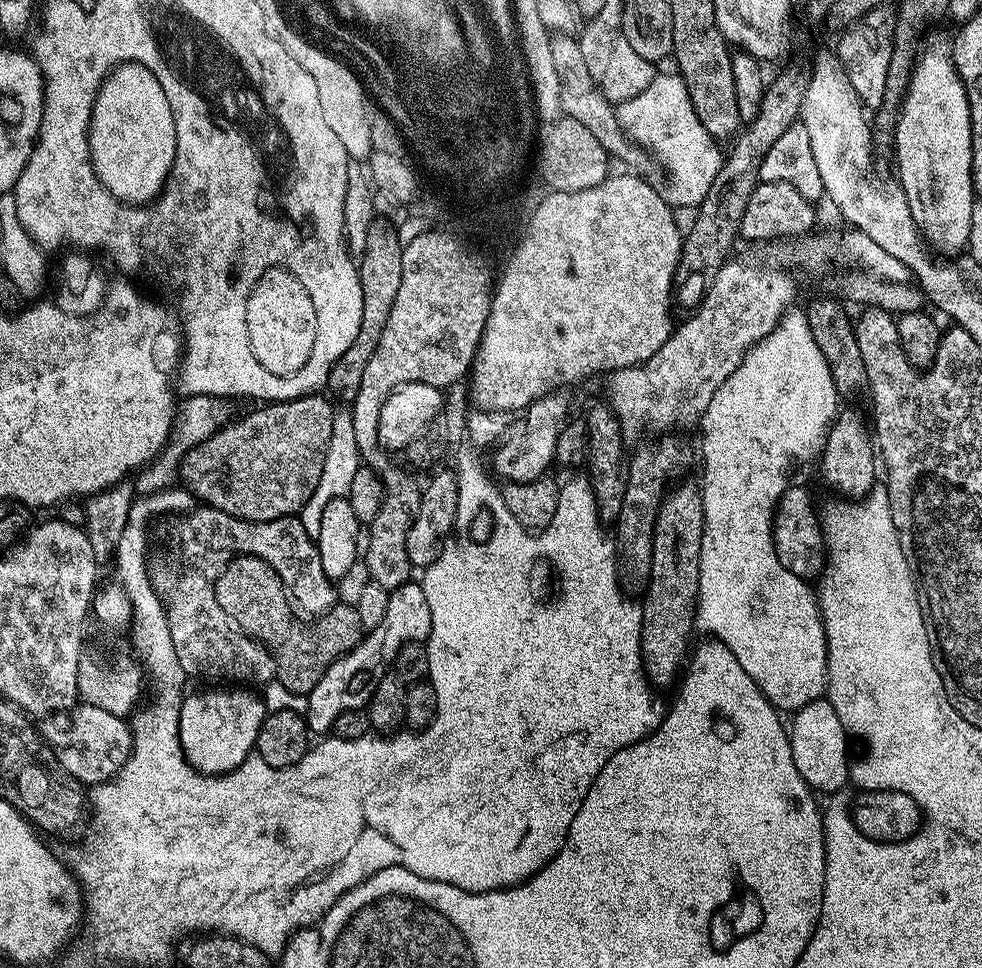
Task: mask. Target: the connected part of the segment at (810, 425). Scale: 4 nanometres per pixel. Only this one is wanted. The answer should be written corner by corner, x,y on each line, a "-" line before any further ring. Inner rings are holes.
789,310
784,313
774,331
766,338
757,342
744,360
718,386
718,394
710,398
710,406
706,406
704,415
698,421
700,428
700,452
704,455
704,480
702,479
702,495
704,498
704,533
702,534
702,554
700,555
700,592
696,596
696,619
695,627
704,632
713,632
715,639
725,644
729,650
738,658
742,670
754,678
754,682
762,690
765,698
772,703
776,709
783,710
788,714
795,714
799,708
806,706
806,702
814,702
825,695
828,683
828,655
826,654
826,634
824,633
824,619
820,617
820,602
815,591
810,589
809,581
800,580
782,562
778,562
778,554
774,550
774,538
772,537
772,517
776,510
776,503
790,486
788,475
792,467
799,460
817,459
818,453
825,447
833,420
838,415
838,397
834,378
826,366
826,358
822,358
822,350
818,350
818,342
814,342
814,334
810,334
810,322
803,311

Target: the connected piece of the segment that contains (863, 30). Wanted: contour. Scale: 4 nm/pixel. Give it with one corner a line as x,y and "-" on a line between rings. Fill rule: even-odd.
888,6
874,8
851,27
845,28
839,37
840,45
834,48
846,78
850,78
850,86
858,90
858,98
868,110
878,110
884,101
886,74
890,74
890,58
896,49
896,17
897,13
893,9
891,12

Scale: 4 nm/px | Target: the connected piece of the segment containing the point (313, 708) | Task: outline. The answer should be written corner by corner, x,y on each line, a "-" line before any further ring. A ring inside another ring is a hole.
409,582
391,589
382,622
370,629
358,646
354,646
346,655
338,657
328,667
326,674
322,674
318,686
314,686
314,690
308,693
306,719
309,733
331,733
332,724
340,714
363,709
371,698
376,683
400,655
402,645
427,641
431,629
430,605
426,603
423,583

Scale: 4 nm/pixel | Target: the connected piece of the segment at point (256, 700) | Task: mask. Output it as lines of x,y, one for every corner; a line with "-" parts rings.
247,687
205,688
205,692
189,691
180,701
180,749
193,769
203,776
225,776
253,755
266,709
263,699

